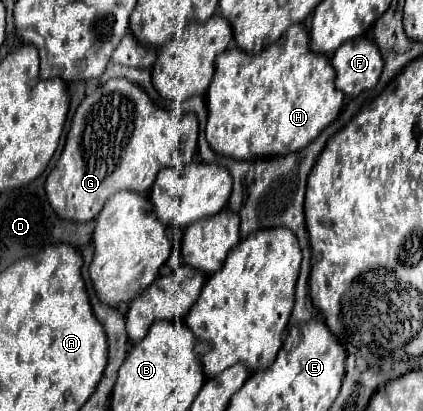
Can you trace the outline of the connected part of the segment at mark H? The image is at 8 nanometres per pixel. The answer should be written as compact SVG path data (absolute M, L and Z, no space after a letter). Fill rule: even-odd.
M292 24L272 46L258 54L226 50L216 58L216 72L208 88L206 138L214 152L232 158L286 156L308 146L328 124L332 124L344 104L344 94L334 84L334 68L324 54L310 48L310 34L304 24Z

